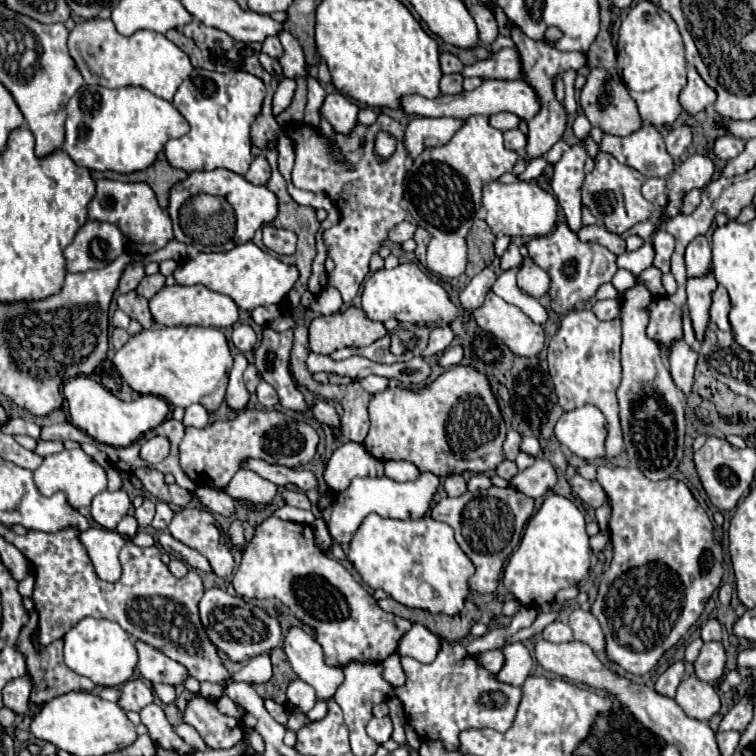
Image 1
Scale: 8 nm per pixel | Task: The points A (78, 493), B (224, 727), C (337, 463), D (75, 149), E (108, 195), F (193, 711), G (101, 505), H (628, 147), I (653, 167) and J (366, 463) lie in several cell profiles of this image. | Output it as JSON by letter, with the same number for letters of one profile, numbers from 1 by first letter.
{"A":1,"B":2,"C":3,"D":4,"E":5,"F":2,"G":6,"H":7,"I":7,"J":3}

